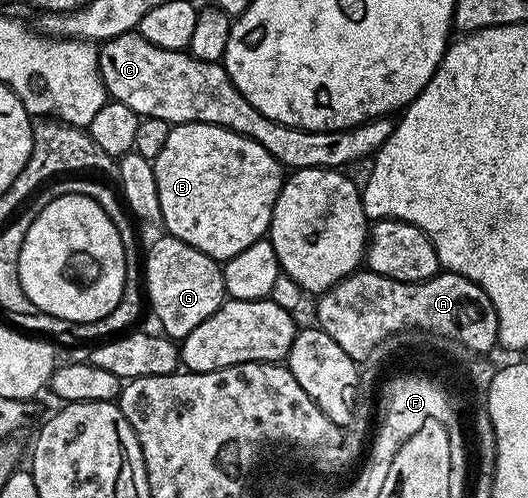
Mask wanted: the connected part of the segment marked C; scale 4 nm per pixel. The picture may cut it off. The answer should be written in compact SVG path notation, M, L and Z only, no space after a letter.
M134 31L105 40L99 46L98 72L106 86L107 96L115 103L128 105L128 109L132 109L139 117L147 119L160 117L171 125L175 123L211 123L212 125L229 127L230 130L264 145L264 149L268 149L268 153L272 153L272 157L276 157L276 161L282 164L283 168L296 171L316 169L317 167L346 169L349 163L358 163L361 159L366 158L369 160L377 155L379 149L384 145L384 141L388 141L388 137L394 132L396 126L395 120L390 117L372 119L368 123L361 123L358 127L349 127L343 131L305 131L299 127L289 127L283 123L277 123L264 117L264 113L257 111L241 95L221 62L205 63L186 51L160 49Z

